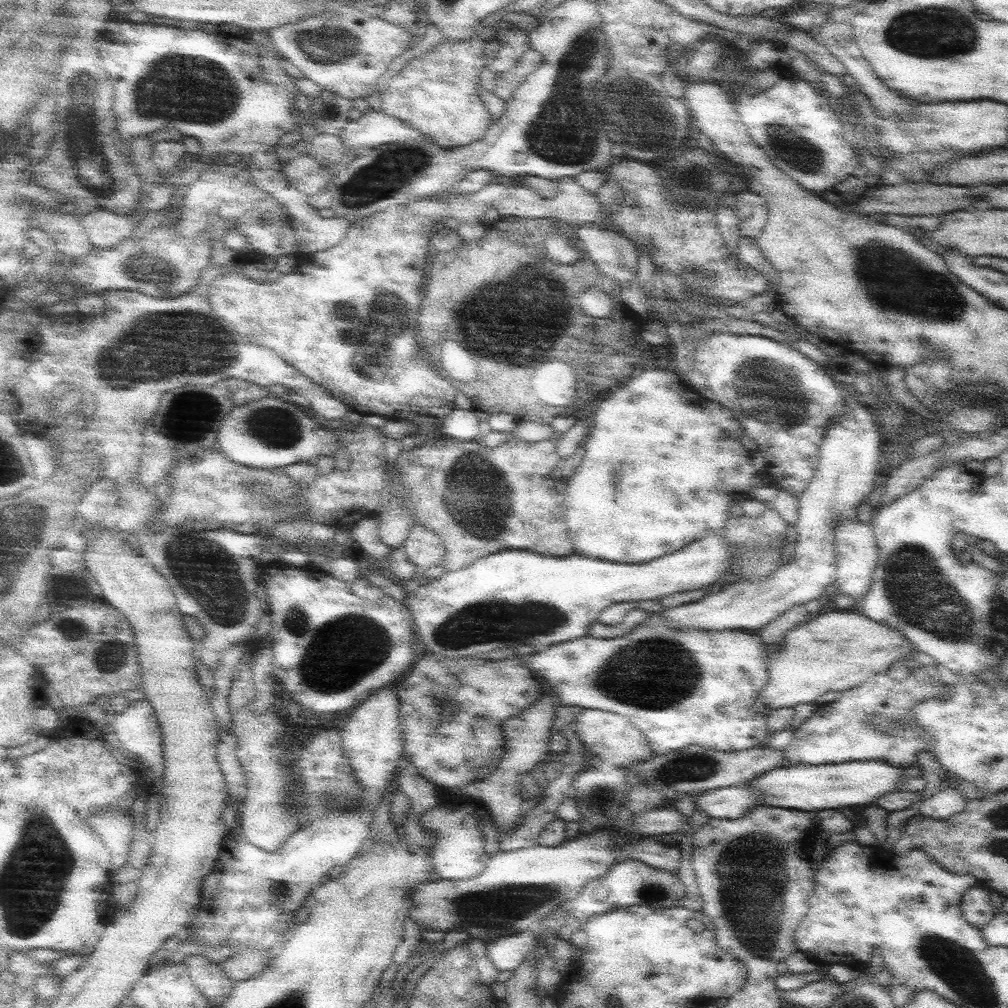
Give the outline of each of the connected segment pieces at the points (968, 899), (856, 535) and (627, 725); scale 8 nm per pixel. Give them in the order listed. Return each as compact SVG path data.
M974 884L962 896L962 914L972 926L976 928L985 927L994 917L994 906L990 902L990 894L980 884Z
M843 521L837 529L836 547L838 568L834 586L839 593L852 597L856 600L856 605L860 605L870 591L879 560L879 549L872 522Z
M582 709L574 719L574 730L580 736L582 744L601 761L609 761L622 768L624 765L636 764L654 756L648 740L626 716L596 709Z

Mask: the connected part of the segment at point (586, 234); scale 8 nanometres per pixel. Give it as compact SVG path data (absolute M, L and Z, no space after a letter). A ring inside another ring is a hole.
M584 225L574 238L583 241L598 269L614 277L621 287L626 287L638 274L638 251L634 243L624 240L618 231L600 225Z

